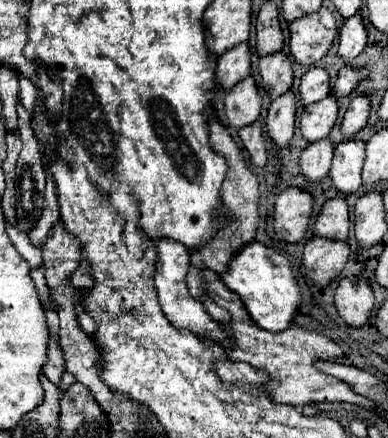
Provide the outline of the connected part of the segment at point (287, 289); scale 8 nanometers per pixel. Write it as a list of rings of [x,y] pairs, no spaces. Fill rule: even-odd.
[[[247,242],[235,256],[229,260],[229,266],[223,274],[219,274],[221,282],[235,294],[241,296],[245,310],[249,312],[251,320],[269,332],[281,332],[289,328],[293,316],[299,308],[301,296],[297,288],[297,280],[291,272],[291,262],[281,256],[279,252],[263,246],[261,242]]]

